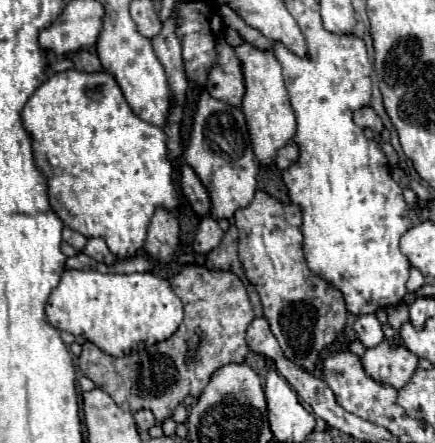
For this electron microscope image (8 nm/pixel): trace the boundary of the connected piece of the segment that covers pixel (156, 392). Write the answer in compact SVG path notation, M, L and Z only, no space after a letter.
M184 266L180 270L180 274L176 274L174 278L170 278L170 284L174 286L178 298L184 304L184 322L178 328L178 332L174 334L174 338L168 338L166 342L158 342L154 346L142 348L142 350L134 350L122 358L114 358L104 354L98 346L94 346L92 342L86 342L82 348L82 354L78 358L78 366L82 370L84 376L88 376L98 388L106 390L114 402L118 402L118 406L122 406L122 410L130 410L132 414L136 410L148 408L154 412L156 416L156 424L162 424L162 420L170 418L174 408L188 396L194 394L198 390L204 390L206 384L210 382L212 374L226 366L226 364L240 364L244 362L246 354L248 354L248 344L244 340L246 336L246 328L254 318L254 310L252 304L248 300L246 288L240 282L240 278L236 274L230 272L220 272L220 270L208 270L206 266Z

